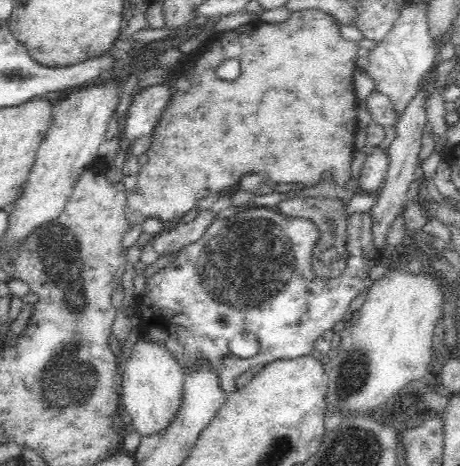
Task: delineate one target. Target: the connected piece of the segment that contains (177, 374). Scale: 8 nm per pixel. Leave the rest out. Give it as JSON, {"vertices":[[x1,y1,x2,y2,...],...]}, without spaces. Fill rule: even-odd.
{"vertices":[[141,336,132,348,128,363,123,368,121,406,132,420,133,430,141,438,158,436,170,428,183,397,183,370,164,347]]}

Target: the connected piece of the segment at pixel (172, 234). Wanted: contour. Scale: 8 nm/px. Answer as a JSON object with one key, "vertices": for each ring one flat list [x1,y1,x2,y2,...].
{"vertices":[[201,211,192,221,176,224,174,228,164,231,151,243,159,255,171,253,172,251,184,248,190,242,198,240,215,219,212,211]]}

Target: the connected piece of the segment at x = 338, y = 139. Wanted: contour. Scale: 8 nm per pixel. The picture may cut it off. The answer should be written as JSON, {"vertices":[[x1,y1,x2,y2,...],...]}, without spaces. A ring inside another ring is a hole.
{"vertices":[[304,9,301,11,292,11,292,15,287,20,280,23,265,23,251,21,247,25,241,25,237,29,222,31,213,34,203,47,192,54,184,55,175,67,170,70,164,70,163,86,169,86,173,90,172,99,168,102,168,108,164,109,158,124,154,127,151,136,151,146,145,152,148,160,145,165,139,168,136,174,137,185,130,194,127,195,126,216,128,222,137,230,140,224,147,218,156,217,162,222,172,221,184,216,196,207,196,200,206,198,208,194,221,192,230,192,232,186,236,186,242,176,254,172,270,178,268,183,288,183,303,182,307,187,312,186,315,182,322,180,324,176,330,175,341,187,347,180,352,181,353,177,350,170,352,162,352,153,355,151,354,136,356,136,359,126,356,122,356,107,358,99,354,93,353,74,355,71,356,61,359,58,356,52,359,48,356,41,346,40,340,37,335,17,328,13,316,9],[228,58,238,59,240,61,240,74,232,82,220,80,216,76,216,68,228,60]]}

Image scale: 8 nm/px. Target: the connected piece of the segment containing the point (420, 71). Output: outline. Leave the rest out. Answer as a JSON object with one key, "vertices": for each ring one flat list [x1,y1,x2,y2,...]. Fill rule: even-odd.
{"vertices":[[425,2,420,3,411,3,408,5,405,9,402,9,402,12,400,13,400,18,394,23,394,26,391,28,391,31,385,36,384,39,382,39,377,45,374,47,374,49,370,50,367,59,369,63,369,68,367,70,368,75,370,75,370,78,372,78,372,81,374,81,374,89,377,92,380,92,381,94,384,94,385,96,388,96,388,99,390,100,390,103,392,103,392,111,394,111,394,115,396,115,396,122,394,122,394,126,397,123,397,118,404,112,404,109,406,108,406,105,414,100,414,96,418,94,419,86,421,84,421,80,434,68,439,61,437,57,437,47,434,45,434,41,432,41,432,37,430,37,430,33,428,33,428,23,426,23,426,14,427,14,427,5]]}

